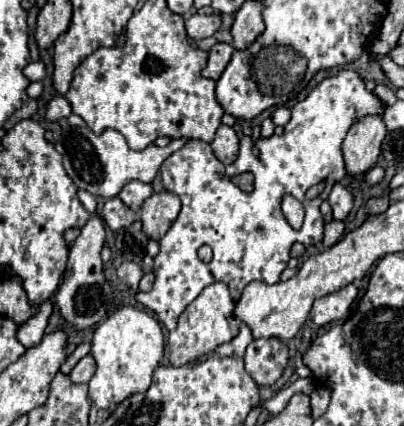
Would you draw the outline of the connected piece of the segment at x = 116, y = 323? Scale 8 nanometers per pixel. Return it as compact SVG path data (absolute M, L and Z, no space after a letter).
M122 306L94 330L90 354L96 360L96 372L90 380L90 400L96 408L108 410L112 404L120 404L128 396L150 388L152 374L164 356L164 334L154 316L134 306Z

